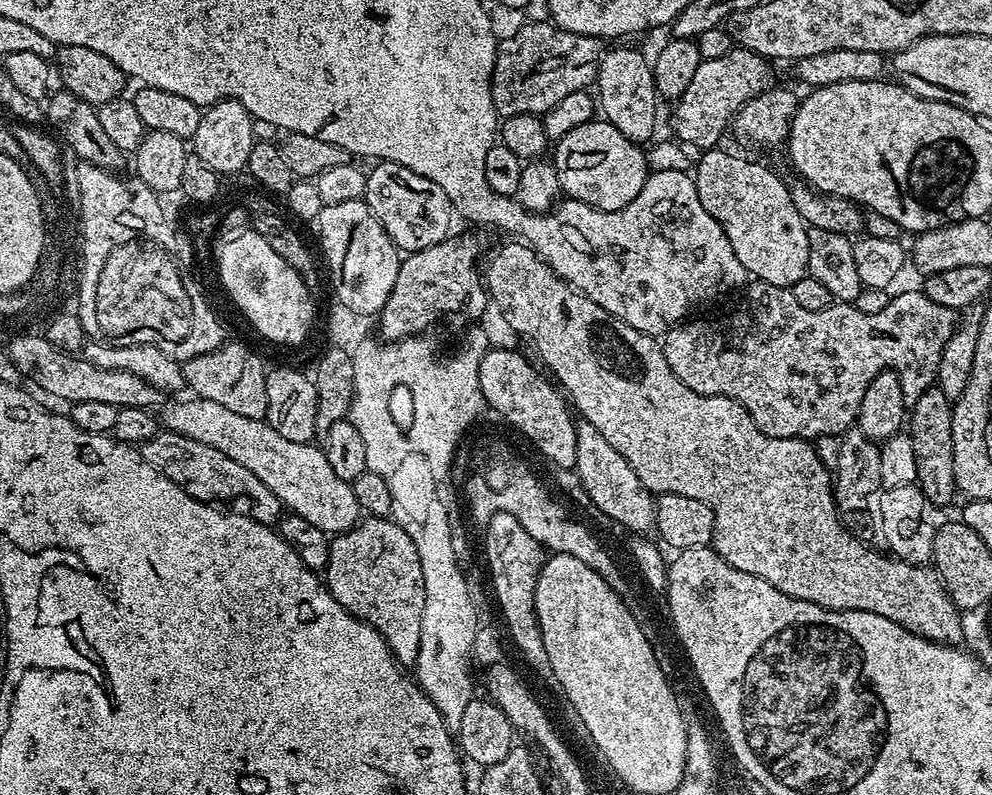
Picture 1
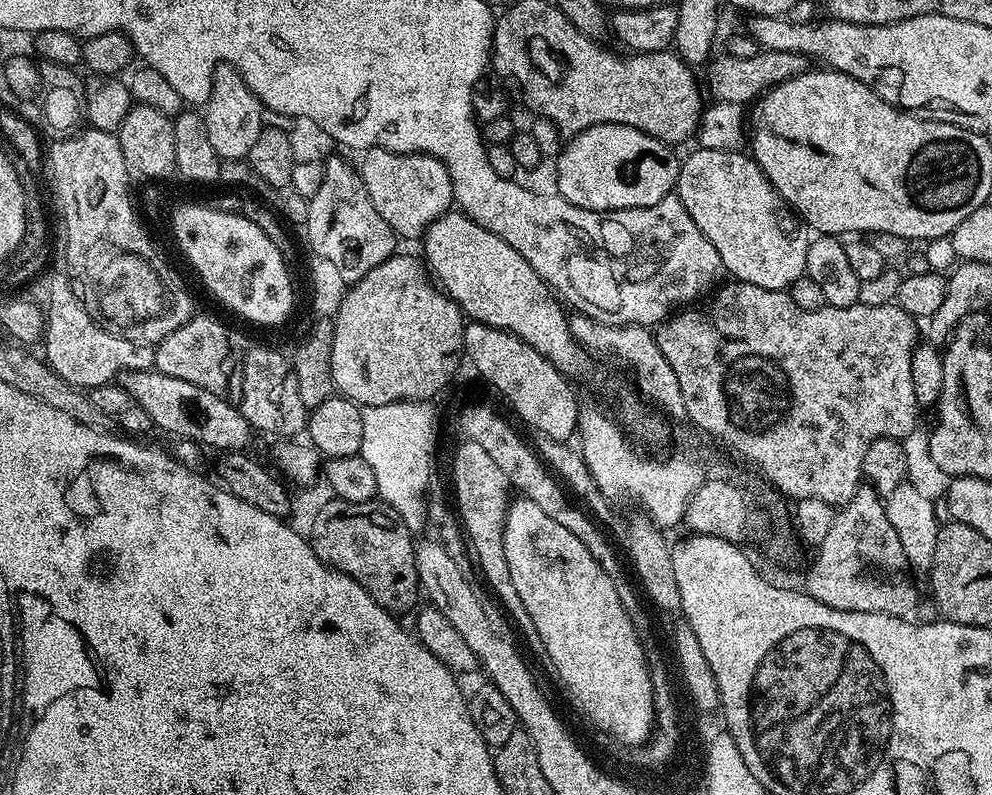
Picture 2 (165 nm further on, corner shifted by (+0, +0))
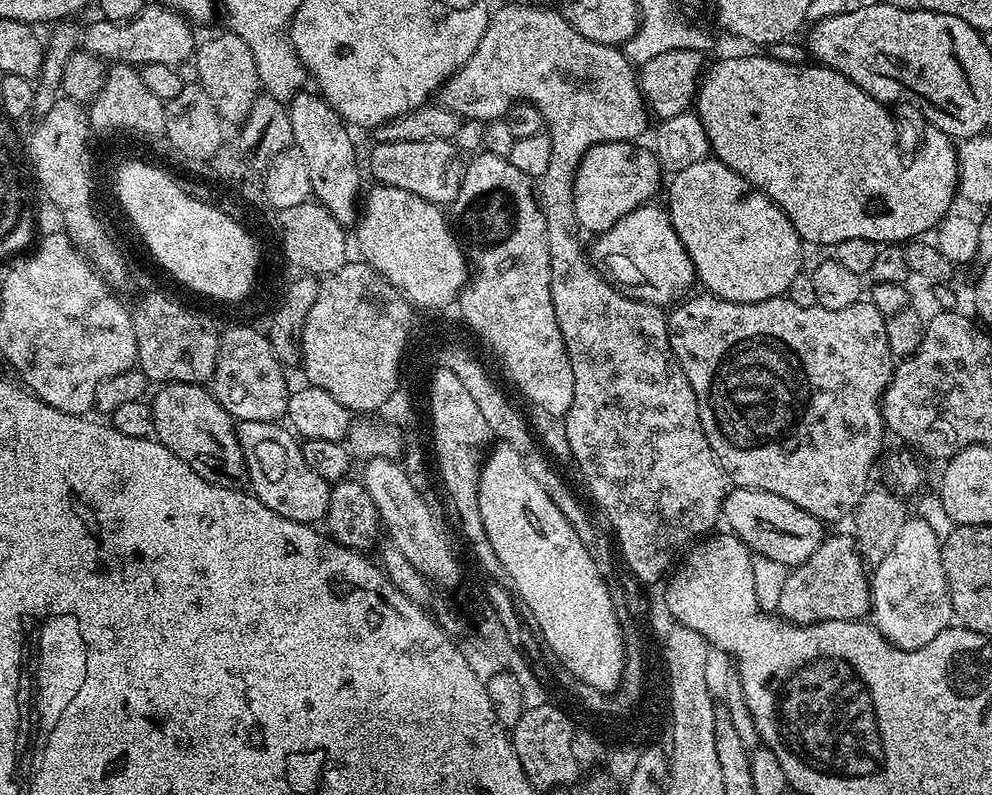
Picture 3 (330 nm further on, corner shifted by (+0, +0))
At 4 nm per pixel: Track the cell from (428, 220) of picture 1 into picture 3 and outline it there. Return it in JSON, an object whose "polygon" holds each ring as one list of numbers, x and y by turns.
{"polygon":[[452,140,422,142,386,141,377,143,372,152,372,172,379,183,398,190,410,190,418,198,426,198,431,204,451,205,462,186,465,157]]}

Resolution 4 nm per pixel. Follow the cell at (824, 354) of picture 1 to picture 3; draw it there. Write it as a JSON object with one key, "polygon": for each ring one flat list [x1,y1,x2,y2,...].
{"polygon":[[711,294,703,295,689,295,671,309,673,312,667,313,668,337,670,350,674,350,674,358,678,366,682,366,682,374,686,374,690,382,690,390,694,390,702,430,710,442,710,450,716,455,725,477,738,488,757,488,766,490,770,494,778,494,778,498,786,498,786,502,794,502,794,506,802,506,806,514,814,514,814,518,818,518,821,522,840,520,843,516,844,519,851,517,856,511,858,502,870,487,868,479,872,476,872,467,875,466,876,459,884,448,884,436,886,437,884,415,880,412,880,405,884,392,892,381,894,367,890,342,886,338,886,317,872,305,871,299,868,298,855,300,843,310,826,310,819,306,815,308,798,306,788,299,787,295,749,304,730,302]]}

